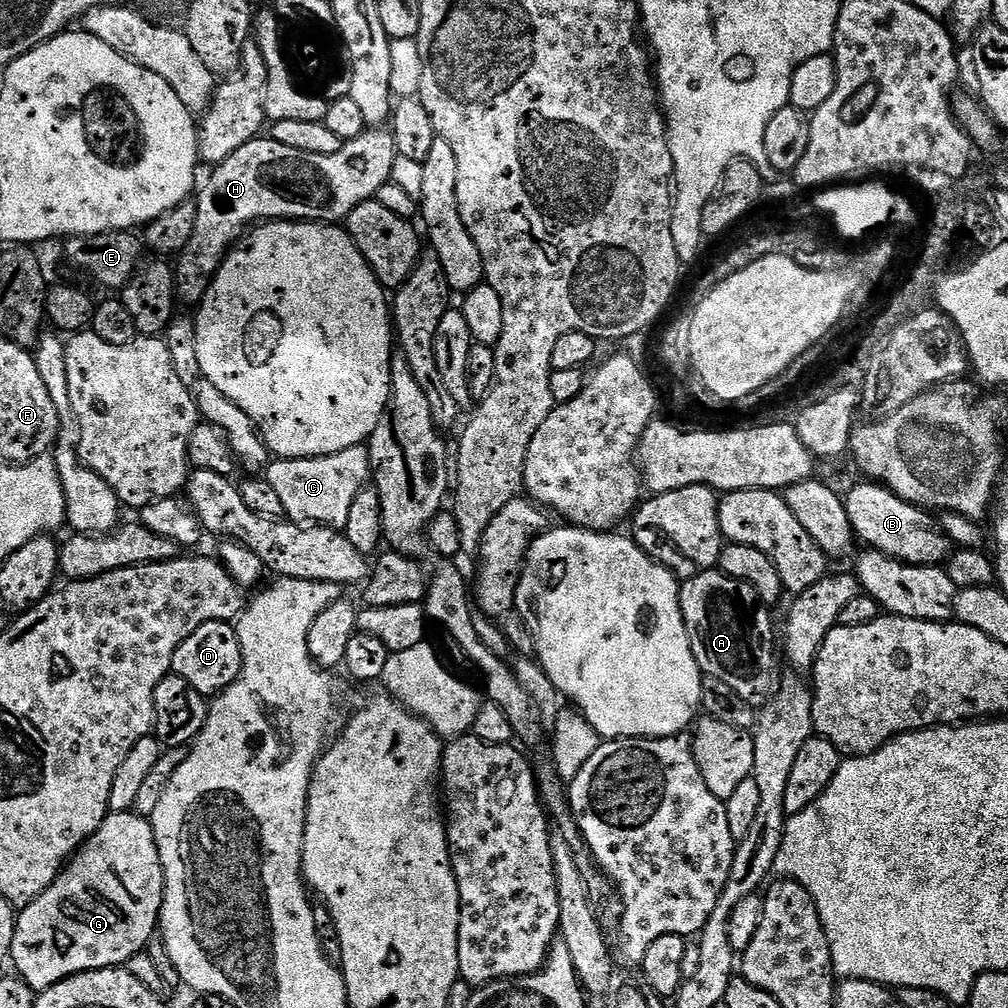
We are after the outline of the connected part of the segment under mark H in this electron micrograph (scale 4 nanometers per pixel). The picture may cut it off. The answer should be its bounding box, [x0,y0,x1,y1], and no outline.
[174,130,396,306]

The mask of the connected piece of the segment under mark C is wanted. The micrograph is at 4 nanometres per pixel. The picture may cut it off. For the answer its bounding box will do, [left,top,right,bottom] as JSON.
[266,444,373,530]

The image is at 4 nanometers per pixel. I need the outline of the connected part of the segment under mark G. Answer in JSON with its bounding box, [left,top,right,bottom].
[10,810,164,994]

